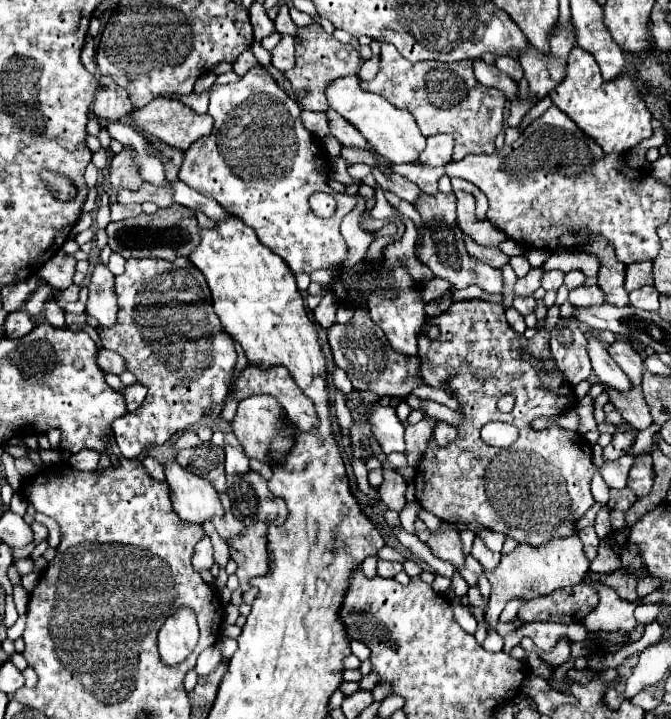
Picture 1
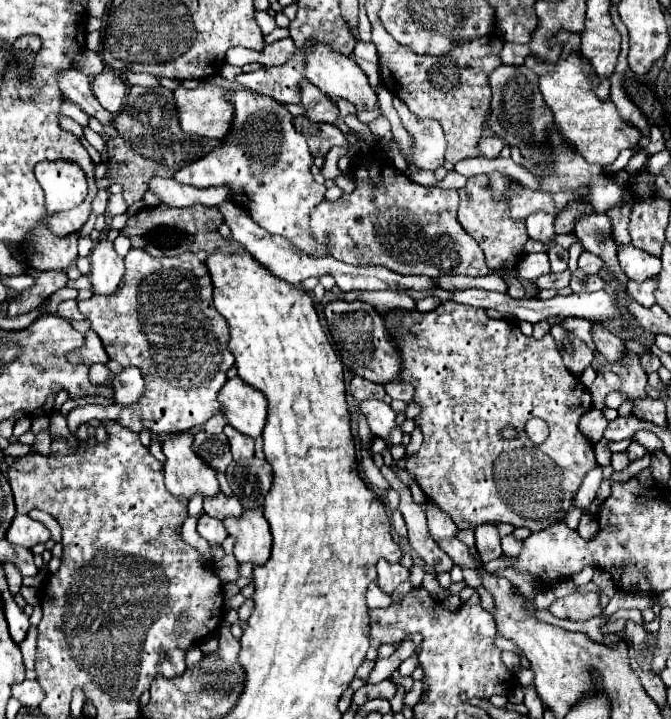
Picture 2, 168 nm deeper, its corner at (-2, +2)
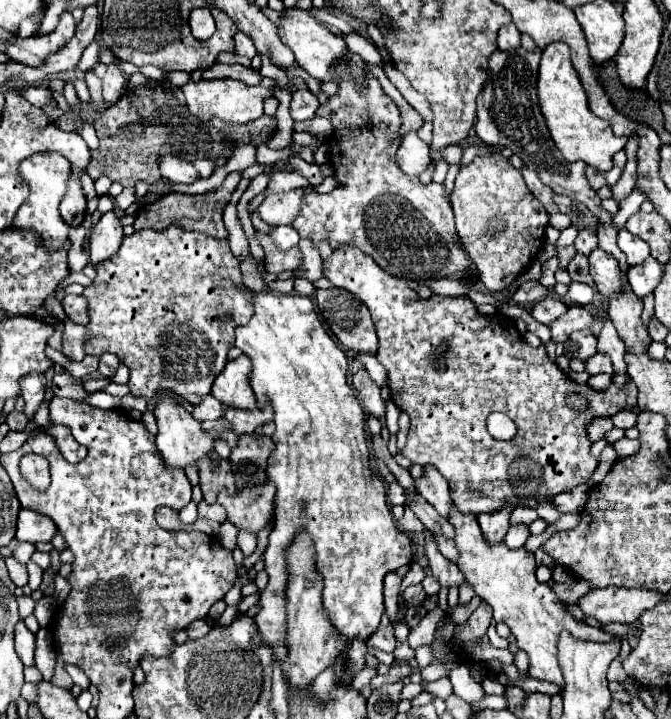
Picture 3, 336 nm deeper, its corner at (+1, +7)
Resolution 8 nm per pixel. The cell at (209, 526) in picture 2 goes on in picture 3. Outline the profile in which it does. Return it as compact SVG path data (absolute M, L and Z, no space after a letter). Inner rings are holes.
M202 500L198 504L198 512L200 512L200 516L212 518L212 520L218 520L218 522L226 520L226 510L222 510L222 506L218 506L218 502L216 504L208 504L208 502Z

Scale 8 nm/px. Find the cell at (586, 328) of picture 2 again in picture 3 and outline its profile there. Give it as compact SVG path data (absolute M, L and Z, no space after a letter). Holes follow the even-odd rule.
M546 296L544 300L540 300L540 302L536 302L534 306L532 306L532 310L530 310L530 314L532 314L532 318L536 320L536 322L540 322L540 324L550 324L550 322L554 322L560 314L564 314L568 310L568 304L566 302L562 302L562 300L558 300L556 296Z

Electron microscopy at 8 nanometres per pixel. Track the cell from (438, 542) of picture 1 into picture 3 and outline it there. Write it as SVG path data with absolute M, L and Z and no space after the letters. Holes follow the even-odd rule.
M426 466L422 478L416 480L416 490L418 494L430 502L440 516L448 516L450 512L450 488L446 486L446 478L442 478L442 474L438 474L438 470L434 470L434 466Z

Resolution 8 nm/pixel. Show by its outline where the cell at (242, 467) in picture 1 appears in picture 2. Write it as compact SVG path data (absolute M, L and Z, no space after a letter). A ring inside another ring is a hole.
M225 425L223 433L225 433L227 439L229 439L231 453L233 453L233 459L235 459L235 461L241 461L241 459L249 459L249 457L253 457L253 439L241 435L239 431L235 431L235 429L229 427L229 425Z

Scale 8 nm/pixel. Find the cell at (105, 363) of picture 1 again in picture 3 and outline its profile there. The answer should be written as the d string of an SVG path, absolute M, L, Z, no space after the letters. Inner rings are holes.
M64 318L64 354L70 360L82 360L86 356L84 352L84 336L86 336L88 328L70 322L68 318Z

